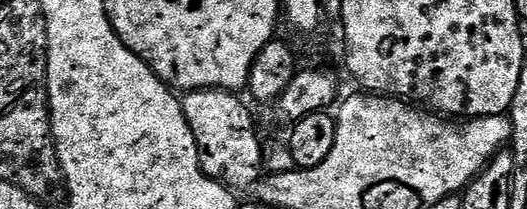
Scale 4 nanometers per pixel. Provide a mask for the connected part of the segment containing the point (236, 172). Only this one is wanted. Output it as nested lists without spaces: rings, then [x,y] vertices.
[[[190,90],[182,98],[184,115],[200,149],[200,169],[206,176],[210,176],[215,182],[221,182],[233,192],[241,192],[247,186],[248,189],[255,187],[264,169],[262,138],[256,135],[256,122],[252,119],[247,104],[240,97],[239,93],[230,90]]]

